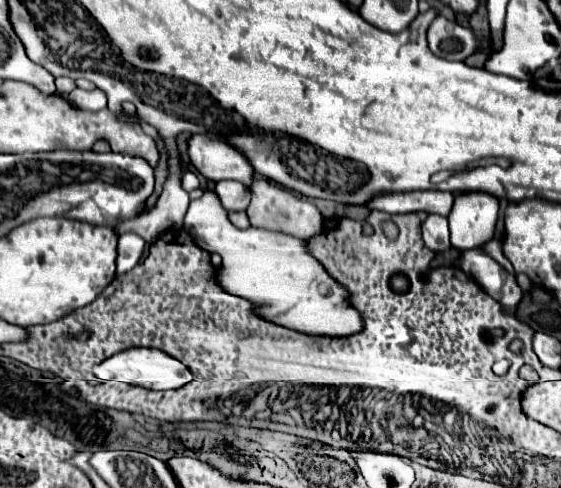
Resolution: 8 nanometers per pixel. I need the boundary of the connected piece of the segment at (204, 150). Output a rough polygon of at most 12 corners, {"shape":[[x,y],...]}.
{"shape":[[192,135],[192,165],[212,181],[250,187],[252,167],[224,141]]}

